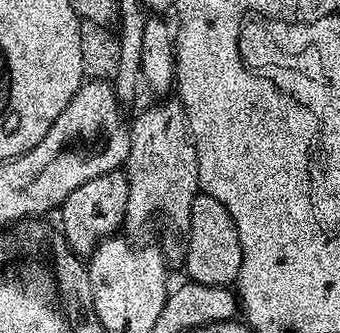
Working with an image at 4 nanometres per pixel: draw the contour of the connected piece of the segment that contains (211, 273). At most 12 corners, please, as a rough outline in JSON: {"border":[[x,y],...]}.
{"border":[[199,194],[183,257],[186,277],[233,286],[242,262],[227,206]]}

